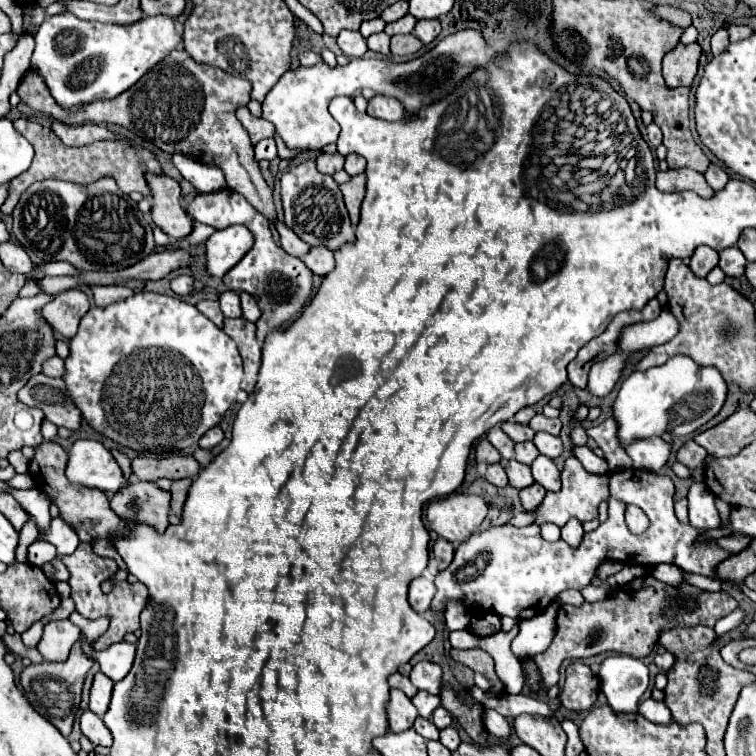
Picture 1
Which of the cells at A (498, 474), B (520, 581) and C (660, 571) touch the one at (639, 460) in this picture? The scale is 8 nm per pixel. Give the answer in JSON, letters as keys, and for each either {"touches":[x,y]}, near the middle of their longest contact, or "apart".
{"A":"apart","B":{"touches":[645,470]},"C":"apart"}

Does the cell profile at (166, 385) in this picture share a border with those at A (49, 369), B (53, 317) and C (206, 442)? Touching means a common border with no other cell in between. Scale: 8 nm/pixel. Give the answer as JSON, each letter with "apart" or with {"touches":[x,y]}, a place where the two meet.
{"A":{"touches":[64,368]},"B":{"touches":[79,323]},"C":{"touches":[207,431]}}

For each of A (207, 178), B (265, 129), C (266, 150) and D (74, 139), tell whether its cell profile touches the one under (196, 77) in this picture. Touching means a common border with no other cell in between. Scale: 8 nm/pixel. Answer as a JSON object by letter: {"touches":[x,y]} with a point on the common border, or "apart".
{"A":{"touches":[204,164]},"B":{"touches":[243,125]},"C":{"touches":[254,153]},"D":{"touches":[69,124]}}

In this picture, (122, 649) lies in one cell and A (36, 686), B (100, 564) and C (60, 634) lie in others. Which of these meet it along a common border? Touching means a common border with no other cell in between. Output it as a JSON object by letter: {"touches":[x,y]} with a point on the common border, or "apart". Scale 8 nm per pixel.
{"A":{"touches":[90,657]},"B":{"touches":[107,647]},"C":"apart"}

